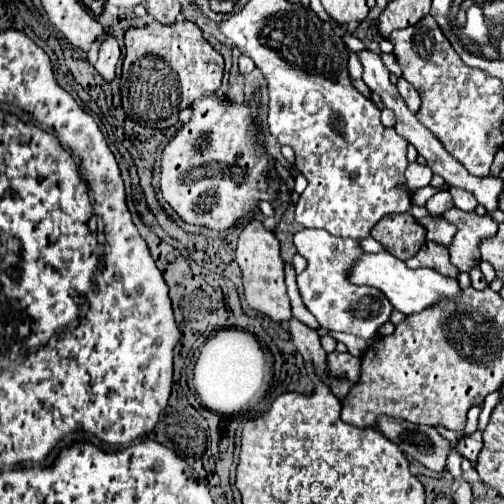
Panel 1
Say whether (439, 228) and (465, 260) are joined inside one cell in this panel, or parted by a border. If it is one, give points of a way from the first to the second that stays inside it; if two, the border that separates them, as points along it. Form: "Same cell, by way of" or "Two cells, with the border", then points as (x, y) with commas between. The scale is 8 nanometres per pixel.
Two cells, with the border (444, 215), (445, 219), (449, 221), (449, 223), (455, 224), (458, 229), (457, 234), (454, 236), (452, 245), (448, 248)

